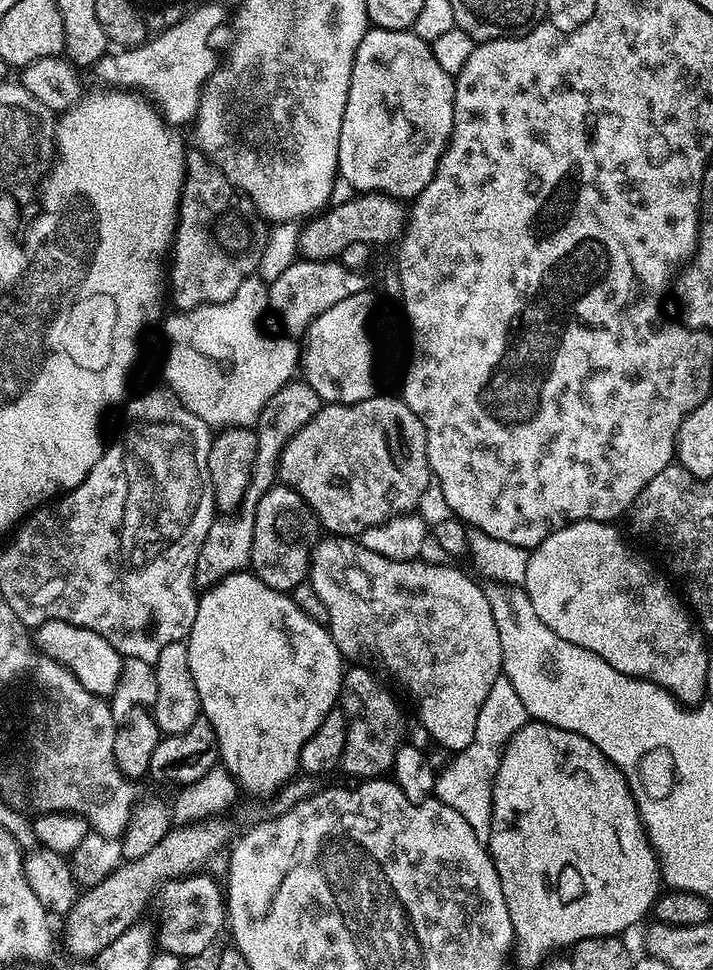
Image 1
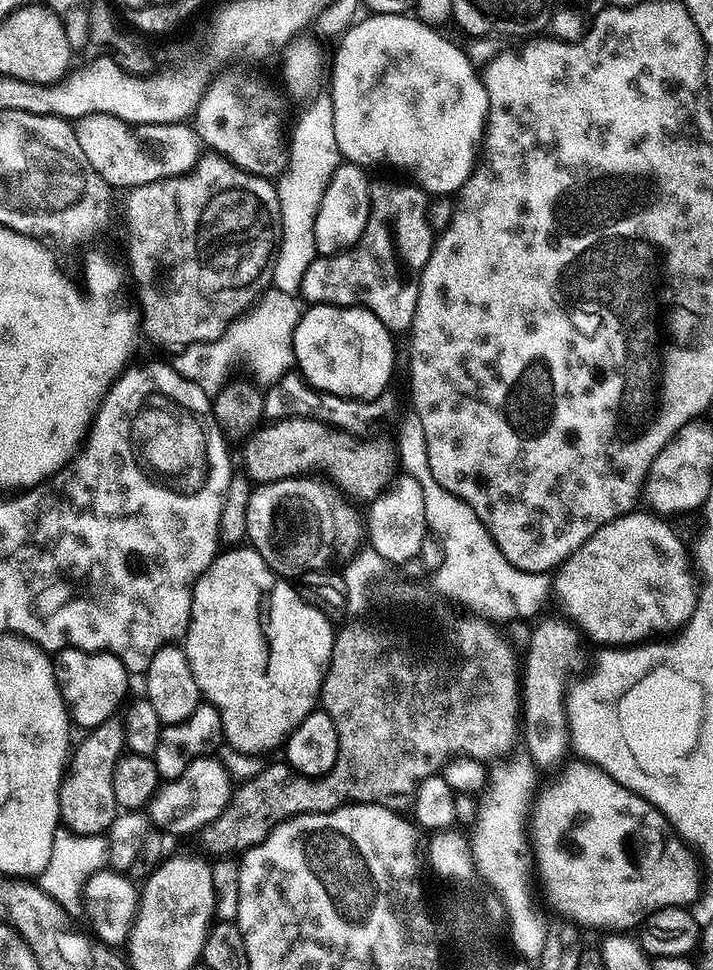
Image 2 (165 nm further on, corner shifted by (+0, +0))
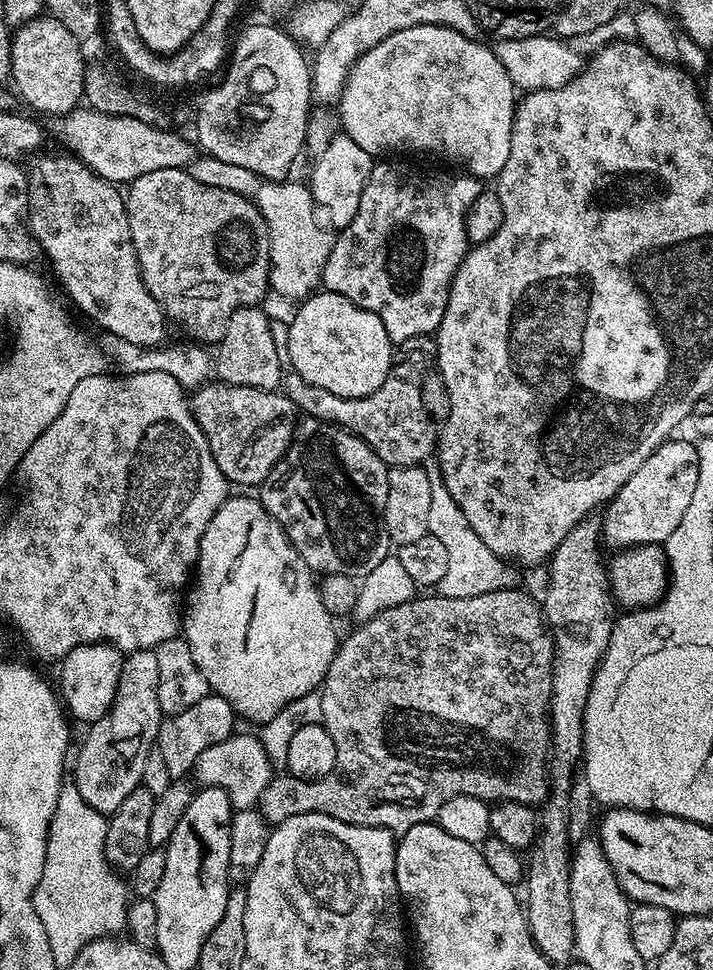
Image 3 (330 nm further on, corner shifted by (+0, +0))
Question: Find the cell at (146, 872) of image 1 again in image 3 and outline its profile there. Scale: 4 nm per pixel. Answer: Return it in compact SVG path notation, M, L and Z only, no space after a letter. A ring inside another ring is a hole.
M517 586L515 588L503 588L502 590L494 590L486 594L478 594L470 598L450 598L449 596L442 596L433 594L433 596L417 595L415 598L409 600L405 604L394 605L392 608L382 609L380 613L374 614L368 621L364 623L357 623L352 633L348 637L339 641L334 658L330 662L330 670L326 670L323 684L320 685L318 693L321 698L323 725L326 731L330 734L330 738L334 738L336 743L336 765L330 774L326 774L320 780L300 780L297 776L291 774L284 774L284 777L273 778L259 798L258 811L269 825L275 826L286 822L291 816L298 814L326 814L330 818L338 818L347 824L361 824L362 826L370 826L371 828L387 828L393 834L402 834L406 830L410 830L410 826L415 824L426 824L435 821L440 815L440 807L444 805L446 800L451 799L452 796L473 796L485 802L499 802L508 801L510 803L522 803L529 806L536 806L547 797L550 791L550 780L546 775L546 761L550 756L550 741L552 739L552 729L548 719L548 703L552 697L552 637L549 629L544 622L544 613L542 611L542 604L539 599L536 600L528 592L523 592L523 587Z

